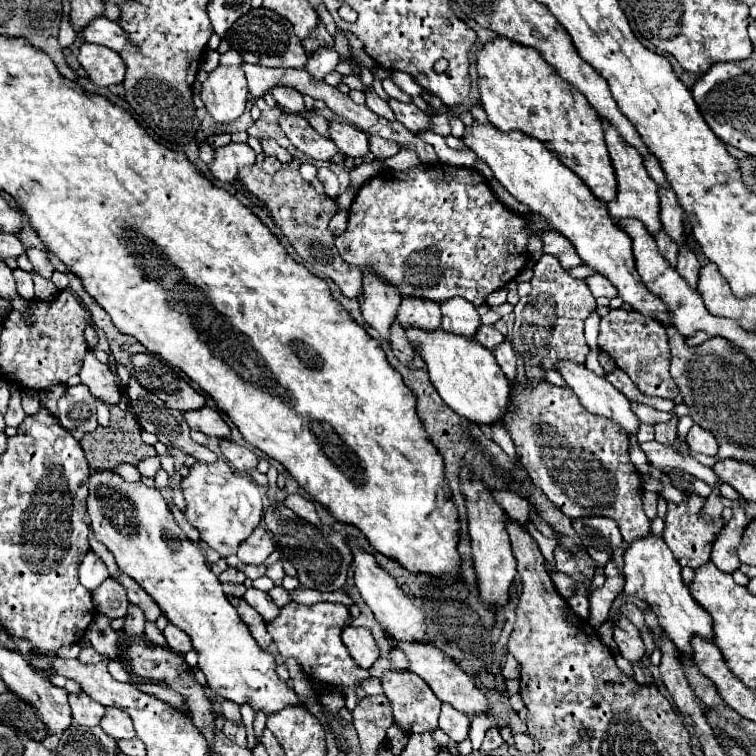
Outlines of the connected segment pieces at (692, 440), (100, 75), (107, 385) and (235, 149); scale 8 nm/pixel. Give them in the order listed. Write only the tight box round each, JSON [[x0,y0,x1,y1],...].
[[685,425,719,457],[77,43,125,87],[79,351,121,405],[209,143,255,183]]

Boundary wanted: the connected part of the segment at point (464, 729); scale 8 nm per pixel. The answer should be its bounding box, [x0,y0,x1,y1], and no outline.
[439,703,469,741]

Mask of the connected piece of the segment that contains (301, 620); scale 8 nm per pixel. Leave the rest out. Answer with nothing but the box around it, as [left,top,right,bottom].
[267,603,371,687]

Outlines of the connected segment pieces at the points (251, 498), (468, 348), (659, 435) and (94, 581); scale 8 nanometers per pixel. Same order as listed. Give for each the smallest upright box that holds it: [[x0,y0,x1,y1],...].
[[181,459,261,557],[403,327,511,425],[655,416,678,445],[79,551,109,591]]

